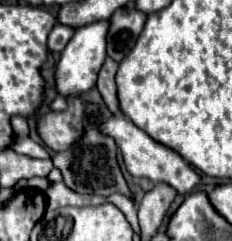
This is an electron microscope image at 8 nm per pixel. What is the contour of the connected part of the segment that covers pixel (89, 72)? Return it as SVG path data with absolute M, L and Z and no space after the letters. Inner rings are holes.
M103 19L103 23L89 23L87 27L79 27L79 31L75 31L75 35L71 37L71 41L67 43L67 47L61 53L61 59L57 63L57 91L61 95L81 95L85 91L89 91L95 81L97 81L97 73L107 57L105 47L107 47L107 31L109 31L109 21Z

